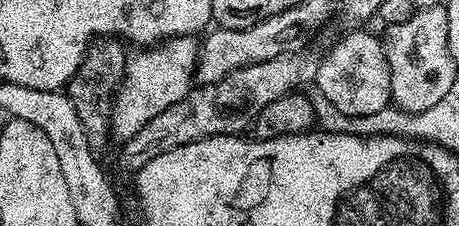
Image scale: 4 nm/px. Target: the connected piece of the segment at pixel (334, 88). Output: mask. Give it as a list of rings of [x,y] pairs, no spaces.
[[[354,28],[351,34],[346,34],[330,50],[327,58],[323,57],[318,63],[318,76],[316,87],[339,110],[342,114],[347,114],[350,118],[370,118],[373,114],[378,114],[382,109],[385,111],[391,105],[390,97],[390,73],[386,58],[382,54],[382,44],[377,37],[365,34],[365,29]]]

